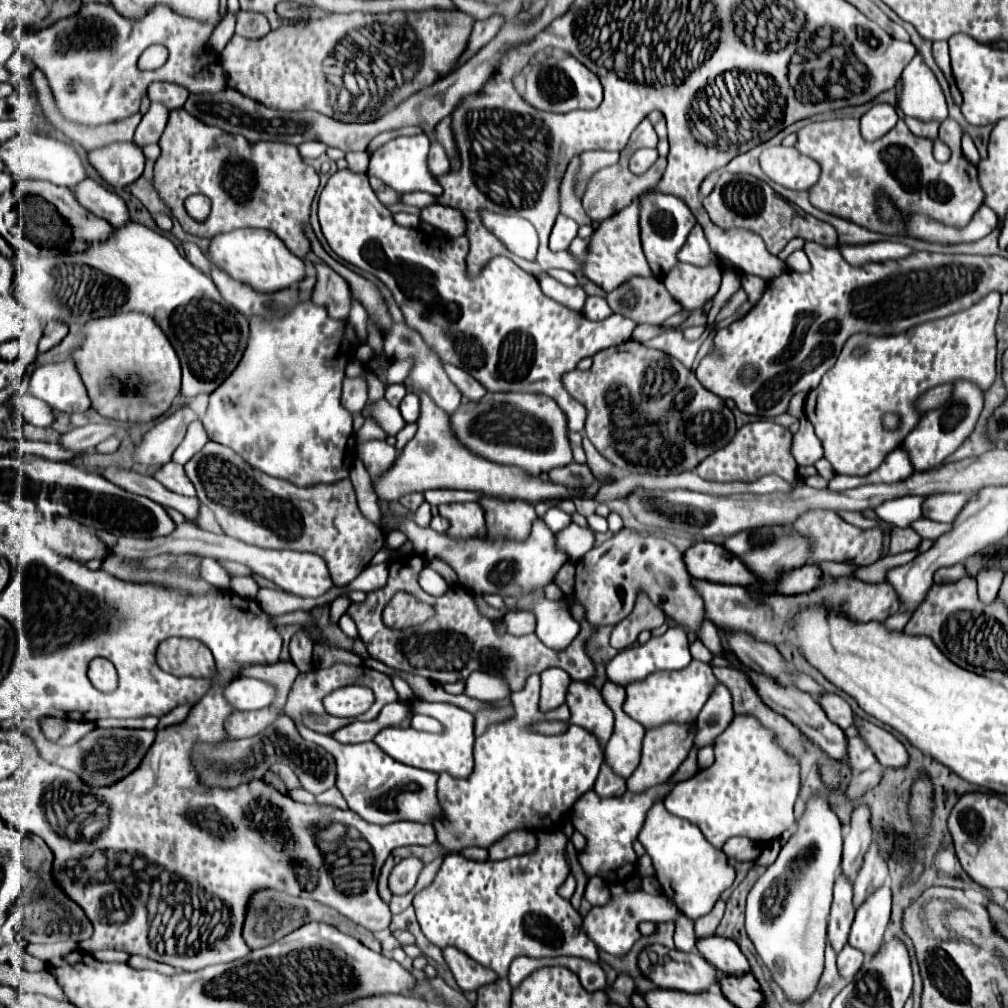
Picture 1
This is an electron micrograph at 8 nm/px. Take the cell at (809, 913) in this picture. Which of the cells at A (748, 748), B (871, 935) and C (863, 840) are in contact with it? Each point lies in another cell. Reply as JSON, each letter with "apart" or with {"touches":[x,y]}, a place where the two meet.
{"A":{"touches":[795,823]},"B":"apart","C":{"touches":[841,852]}}

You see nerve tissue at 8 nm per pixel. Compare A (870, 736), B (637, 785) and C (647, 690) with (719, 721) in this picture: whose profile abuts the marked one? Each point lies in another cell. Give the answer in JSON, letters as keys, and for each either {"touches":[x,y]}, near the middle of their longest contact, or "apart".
{"A":"apart","B":{"touches":[695,734]},"C":{"touches":[705,702]}}

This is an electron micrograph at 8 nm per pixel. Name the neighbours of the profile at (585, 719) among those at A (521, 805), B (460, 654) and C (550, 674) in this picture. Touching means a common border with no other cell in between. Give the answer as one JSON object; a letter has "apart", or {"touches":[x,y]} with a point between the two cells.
{"A":{"touches":[583,727]},"B":{"touches":[579,680]},"C":{"touches":[566,691]}}

